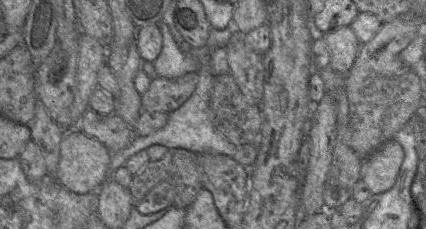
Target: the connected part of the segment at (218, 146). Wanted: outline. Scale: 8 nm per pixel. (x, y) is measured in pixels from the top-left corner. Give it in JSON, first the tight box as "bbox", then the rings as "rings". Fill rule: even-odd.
{"bbox":[110,70,238,177],"rings":[[[198,70],[199,82],[193,94],[178,109],[168,114],[167,124],[160,130],[148,135],[136,135],[133,141],[125,148],[111,154],[110,177],[136,153],[147,150],[152,145],[162,145],[168,149],[181,148],[195,153],[215,152],[227,156],[234,156],[238,147],[216,131],[210,121],[210,92],[214,76],[209,70]]]}

